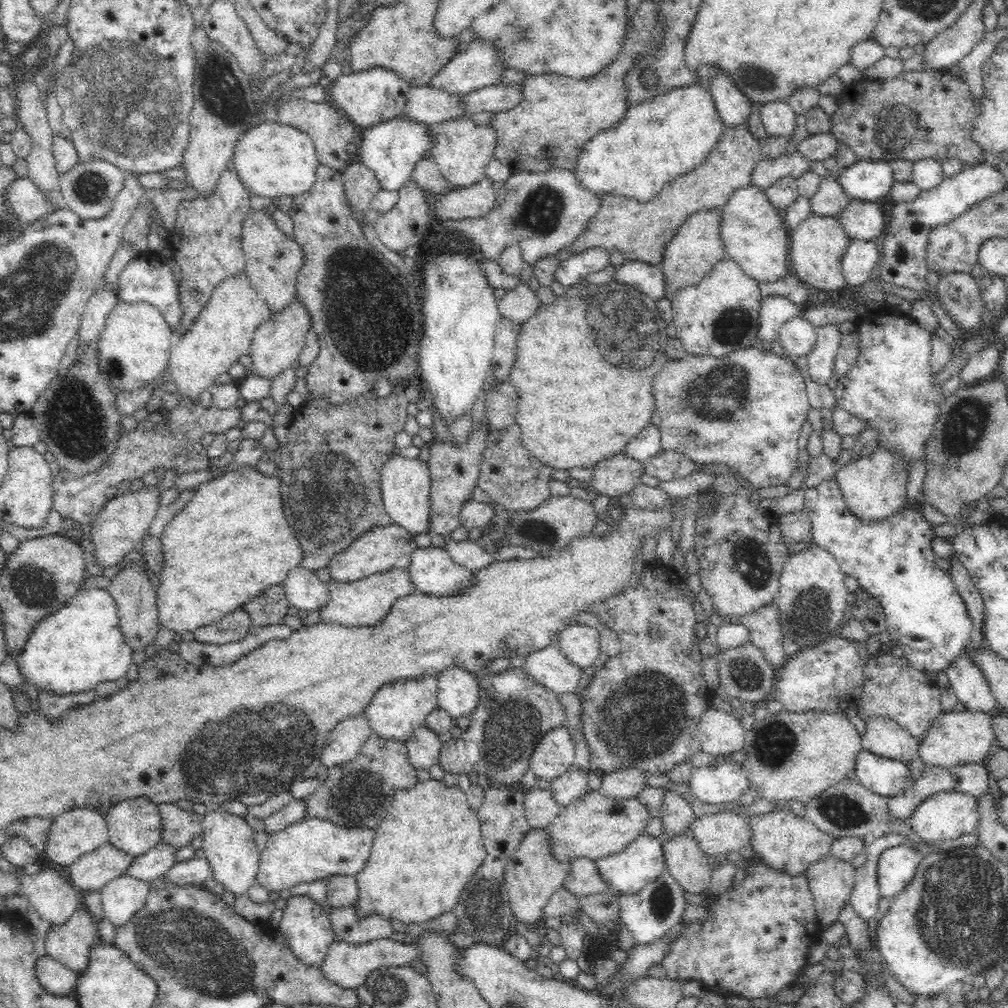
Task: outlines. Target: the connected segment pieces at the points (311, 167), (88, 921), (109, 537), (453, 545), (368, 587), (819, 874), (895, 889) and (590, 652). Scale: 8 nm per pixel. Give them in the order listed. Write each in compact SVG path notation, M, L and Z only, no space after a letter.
M263 122L248 129L237 142L230 168L236 172L250 194L267 196L276 201L285 194L293 198L308 192L316 180L316 147L308 133L274 122Z
M85 906L78 907L65 923L51 927L46 935L46 955L79 975L99 941L95 917Z
M142 486L136 492L118 495L106 503L96 519L85 529L92 536L95 555L93 561L103 568L118 565L124 556L136 548L143 540L148 528L156 517L161 505L161 489L155 486Z
M449 539L445 546L448 549L448 554L452 560L470 570L478 571L486 568L490 563L496 559L492 557L493 554L486 551L487 546L490 546L485 540L462 540L454 541Z
M393 568L352 582L330 580L326 583L326 587L329 591L329 602L318 610L320 622L332 621L332 623L340 623L349 627L375 625L388 614L390 608L400 598L417 592L407 568Z
M829 852L804 872L814 899L816 916L823 928L828 928L838 921L841 910L850 902L854 880L834 880L838 878L838 874L842 876L846 870L848 866L844 861Z
M899 844L884 850L876 868L880 896L892 899L900 894L914 878L924 856L925 851L909 845Z
M574 624L560 632L558 648L581 668L600 663L603 655L600 648L600 631L592 626Z

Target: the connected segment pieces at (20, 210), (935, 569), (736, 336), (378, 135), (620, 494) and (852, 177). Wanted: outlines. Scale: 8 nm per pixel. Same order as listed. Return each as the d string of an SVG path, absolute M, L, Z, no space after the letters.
M19 177L12 182L6 201L14 215L26 224L51 211L46 195L28 177Z
M834 477L824 480L816 488L804 488L804 492L804 509L812 524L813 542L830 551L845 576L856 578L860 588L882 606L891 641L902 648L903 657L908 659L909 665L924 673L940 672L964 654L971 641L973 624L950 573L936 565L937 557L932 549L934 530L922 514L921 501L904 505L892 518L861 520L851 514Z
M730 258L716 263L698 284L685 286L678 290L671 298L672 322L677 330L677 337L682 341L687 354L720 358L735 350L757 346L761 298L758 281L748 277L742 267Z
M401 114L368 127L362 135L356 157L376 173L380 188L397 192L406 181L410 180L416 162L429 157L430 148L432 148L432 135L428 125Z
M623 451L604 458L594 466L591 484L588 482L587 489L594 488L600 495L626 500L634 486L641 483L644 472L643 464Z
M857 160L846 169L837 169L833 175L851 199L866 202L884 198L896 181L890 163L885 160Z

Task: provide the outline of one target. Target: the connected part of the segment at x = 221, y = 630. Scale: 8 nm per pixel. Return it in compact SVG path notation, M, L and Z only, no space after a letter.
M240 608L225 614L219 621L199 626L192 631L196 641L224 644L244 638L252 625L248 613Z

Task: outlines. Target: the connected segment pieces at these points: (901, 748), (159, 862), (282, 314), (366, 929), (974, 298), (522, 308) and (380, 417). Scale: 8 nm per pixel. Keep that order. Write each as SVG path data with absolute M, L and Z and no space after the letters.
M874 717L865 721L862 748L886 758L910 763L918 752L920 739L913 738L894 719Z
M160 840L144 854L134 857L124 874L149 883L151 880L164 877L176 863L176 847Z
M294 299L286 308L277 313L272 313L271 318L254 331L248 352L252 357L252 367L249 369L249 373L273 380L284 369L292 367L292 362L299 358L306 340L306 334L310 328L311 320L308 309L298 299Z
M355 902L352 905L331 907L329 919L337 941L364 944L398 937L386 917L376 913L360 917Z
M942 274L936 291L938 301L962 331L968 334L981 328L984 301L980 297L980 287L971 274Z
M518 283L514 289L498 300L500 316L512 319L514 322L523 323L534 316L541 307L538 293L528 283Z
M418 373L414 381L396 379L391 384L391 393L386 397L368 392L336 406L330 406L326 397L309 398L303 405L295 407L287 425L286 444L279 443L274 452L264 452L258 462L257 470L260 473L280 478L286 521L302 547L300 567L313 571L327 567L332 557L347 549L356 538L372 528L391 524L381 496L380 478L382 468L394 456L395 436L404 431L409 415L406 411L409 402L404 396L409 384L421 384Z

